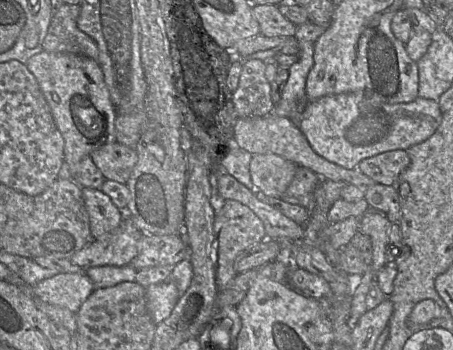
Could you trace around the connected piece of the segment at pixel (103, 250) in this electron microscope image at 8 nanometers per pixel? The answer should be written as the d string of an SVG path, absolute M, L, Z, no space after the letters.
M128 213L124 214L125 218L117 228L77 251L70 258L71 262L81 268L132 265L143 233L131 221Z

